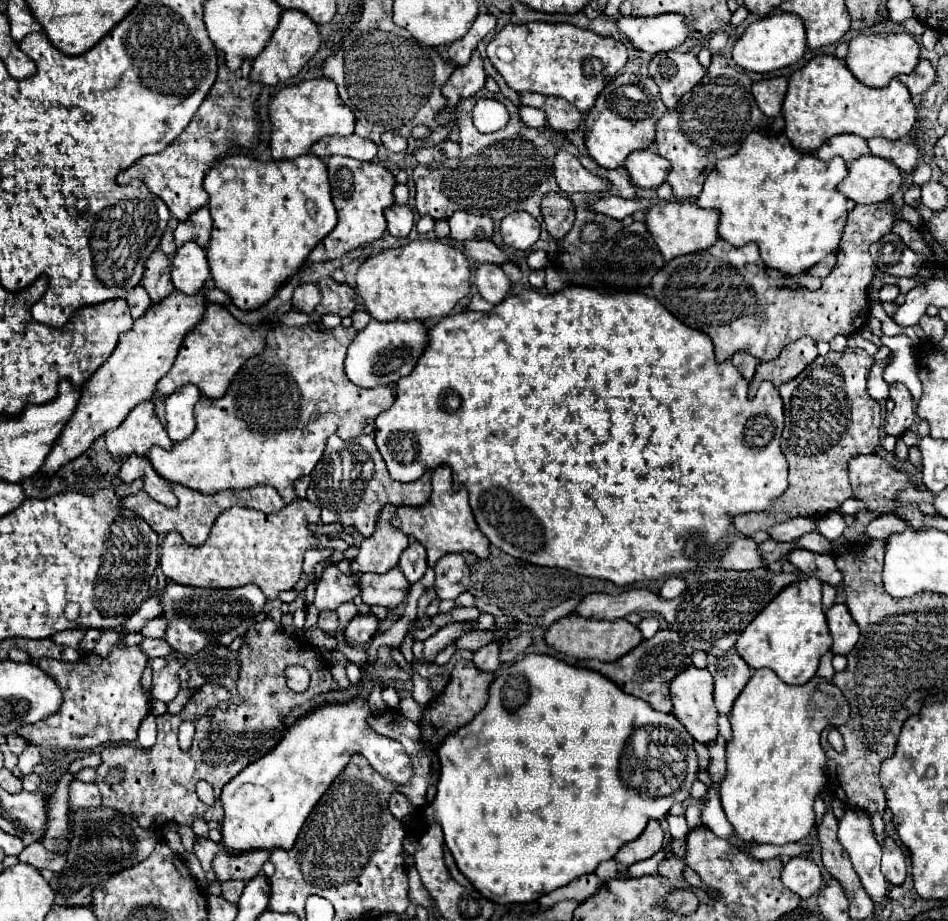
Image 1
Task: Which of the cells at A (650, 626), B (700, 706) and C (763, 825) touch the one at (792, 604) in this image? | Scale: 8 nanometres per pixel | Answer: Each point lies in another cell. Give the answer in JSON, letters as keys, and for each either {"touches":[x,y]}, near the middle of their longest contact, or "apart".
{"A":"apart","B":"apart","C":{"touches":[774,673]}}

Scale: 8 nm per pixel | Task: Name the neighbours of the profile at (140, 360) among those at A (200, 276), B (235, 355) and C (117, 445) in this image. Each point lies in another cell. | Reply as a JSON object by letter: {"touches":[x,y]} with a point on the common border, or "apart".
{"A":{"touches":[188,294]},"B":{"touches":[181,347]},"C":{"touches":[126,416]}}

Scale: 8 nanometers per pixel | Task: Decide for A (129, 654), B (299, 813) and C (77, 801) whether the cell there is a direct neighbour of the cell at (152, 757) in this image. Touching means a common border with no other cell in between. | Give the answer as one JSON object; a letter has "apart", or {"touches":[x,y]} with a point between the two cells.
{"A":{"touches":[126,742]},"B":{"touches":[243,769]},"C":{"touches":[99,792]}}

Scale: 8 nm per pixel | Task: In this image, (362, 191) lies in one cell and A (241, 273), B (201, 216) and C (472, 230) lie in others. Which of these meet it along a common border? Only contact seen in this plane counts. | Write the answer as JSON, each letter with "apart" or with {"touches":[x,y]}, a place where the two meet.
{"A":{"touches":[335,210]},"B":"apart","C":"apart"}

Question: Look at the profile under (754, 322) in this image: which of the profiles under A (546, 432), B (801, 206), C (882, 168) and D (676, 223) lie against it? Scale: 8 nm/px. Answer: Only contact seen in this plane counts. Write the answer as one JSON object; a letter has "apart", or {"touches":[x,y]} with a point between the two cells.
{"A":{"touches":[690,327]},"B":{"touches":[745,245]},"C":{"touches":[871,203]},"D":{"touches":[693,252]}}

